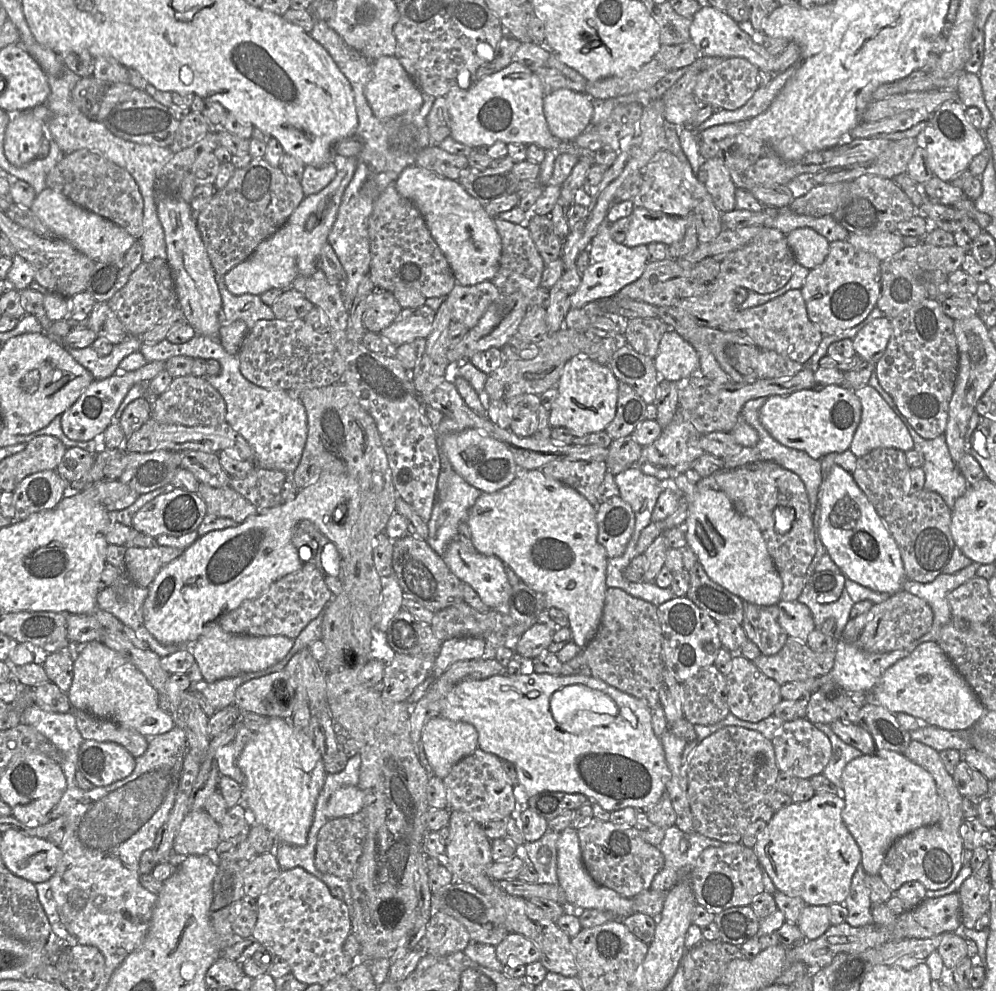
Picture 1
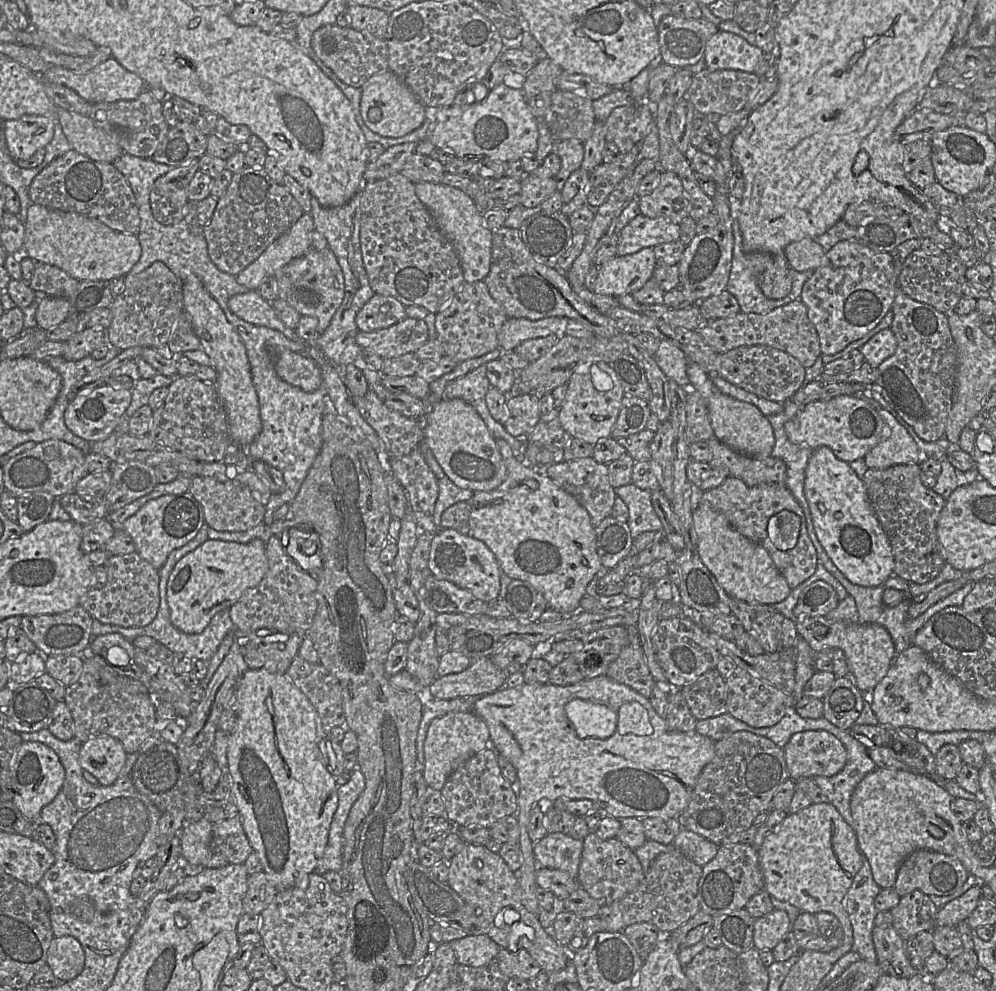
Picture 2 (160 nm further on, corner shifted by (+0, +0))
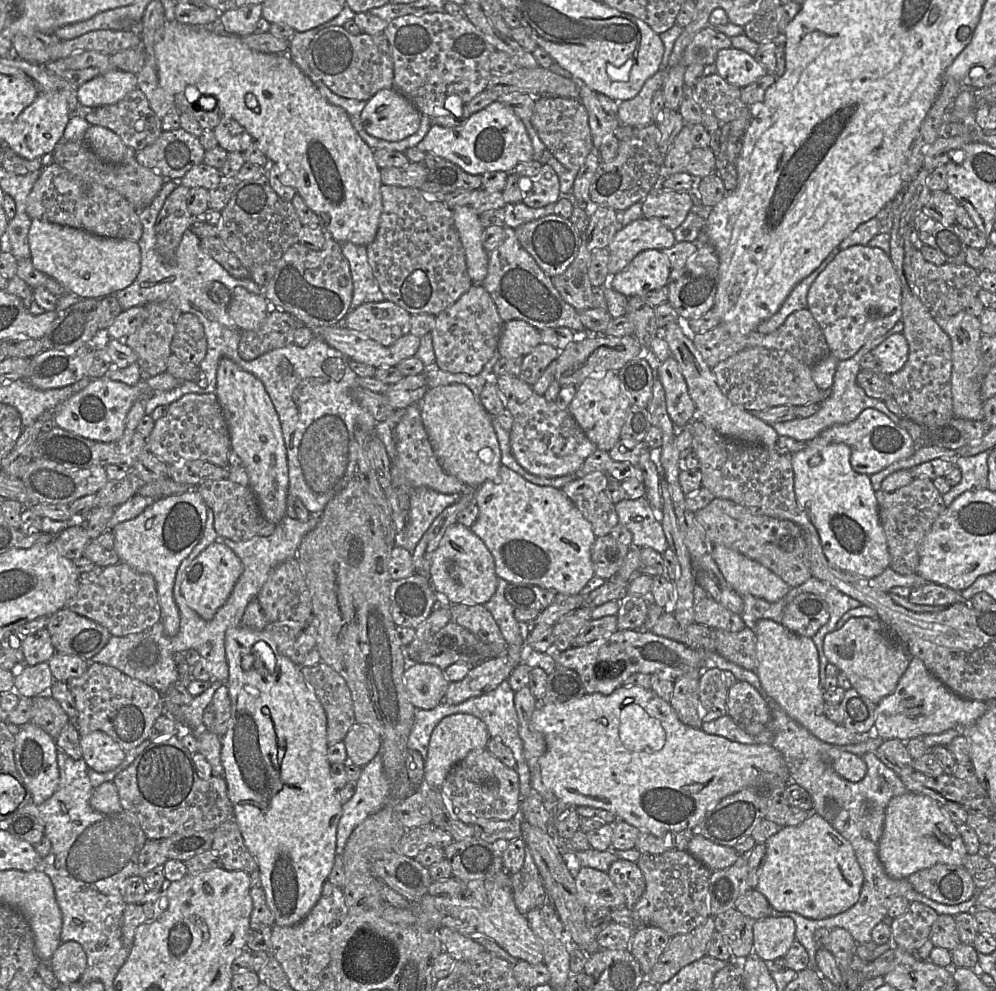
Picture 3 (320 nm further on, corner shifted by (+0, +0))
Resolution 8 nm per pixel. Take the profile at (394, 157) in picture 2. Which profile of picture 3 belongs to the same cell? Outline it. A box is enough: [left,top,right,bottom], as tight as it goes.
[416,100,534,176]

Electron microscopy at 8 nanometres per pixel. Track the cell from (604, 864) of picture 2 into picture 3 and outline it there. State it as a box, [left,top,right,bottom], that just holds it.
[607,858,645,911]

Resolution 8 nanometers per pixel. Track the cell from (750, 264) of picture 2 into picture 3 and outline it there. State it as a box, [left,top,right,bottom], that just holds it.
[757,248,838,333]

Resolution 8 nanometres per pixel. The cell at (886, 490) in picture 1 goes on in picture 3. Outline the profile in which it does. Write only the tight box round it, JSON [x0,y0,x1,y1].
[875,478,947,575]

